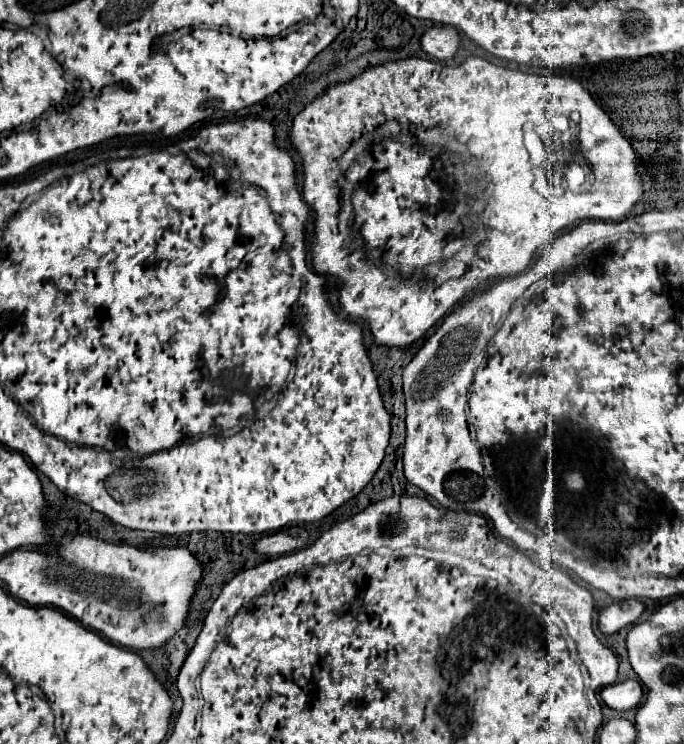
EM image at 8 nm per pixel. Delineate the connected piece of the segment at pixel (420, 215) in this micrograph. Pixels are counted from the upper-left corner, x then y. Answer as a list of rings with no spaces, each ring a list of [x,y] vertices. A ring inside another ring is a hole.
[[[484,47],[478,49],[478,51],[482,51],[482,55],[469,56],[462,65],[456,65],[456,67],[440,65],[440,63],[434,63],[434,61],[428,61],[428,59],[418,59],[418,57],[408,57],[408,59],[402,59],[402,61],[392,61],[392,63],[384,63],[384,65],[378,65],[378,67],[370,67],[362,75],[354,77],[348,83],[328,87],[322,97],[318,97],[310,105],[306,105],[306,109],[296,115],[294,125],[292,125],[290,137],[292,137],[292,143],[294,143],[294,147],[298,149],[302,161],[304,161],[304,199],[306,199],[308,207],[312,209],[312,213],[316,217],[316,235],[314,235],[314,243],[312,243],[314,267],[322,275],[338,277],[338,281],[342,285],[342,289],[340,289],[342,307],[348,311],[348,315],[366,319],[369,327],[372,327],[376,343],[380,343],[380,345],[406,347],[406,345],[414,343],[438,319],[442,319],[446,315],[446,311],[450,311],[457,301],[460,301],[461,298],[464,299],[467,293],[479,290],[481,285],[491,278],[502,277],[502,275],[504,277],[506,275],[516,275],[516,273],[524,271],[528,267],[528,263],[532,261],[534,251],[538,247],[542,247],[542,245],[548,245],[566,227],[572,227],[572,225],[576,225],[580,221],[586,221],[586,219],[604,219],[604,221],[624,219],[628,215],[628,211],[634,207],[634,203],[642,197],[638,155],[634,153],[630,143],[622,137],[622,133],[616,129],[616,125],[610,121],[610,117],[592,101],[590,93],[578,81],[574,81],[574,77],[566,74],[555,75],[550,73],[549,75],[539,75],[512,71],[512,69],[506,69],[503,66],[503,60],[508,61],[508,59],[500,59],[500,57],[492,55],[492,53],[488,53]],[[386,121],[398,121],[402,126],[400,134],[393,136],[394,138],[400,139],[400,136],[403,135],[405,143],[418,142],[420,144],[421,142],[421,145],[408,147],[408,145],[398,143],[396,139],[384,139],[382,143],[372,145],[372,153],[366,151],[362,155],[360,163],[352,165],[346,171],[346,179],[358,183],[358,189],[356,189],[356,193],[352,197],[356,215],[350,221],[350,227],[356,229],[362,237],[354,237],[348,233],[347,229],[350,211],[344,210],[340,206],[342,191],[336,185],[336,181],[342,177],[342,169],[338,165],[338,159],[352,145],[352,141],[358,141],[362,135],[374,133]],[[428,147],[434,149],[434,156],[440,157],[443,162],[442,165],[448,159],[448,169],[446,169],[448,173],[438,173],[434,169],[434,157],[432,157],[432,151]]]

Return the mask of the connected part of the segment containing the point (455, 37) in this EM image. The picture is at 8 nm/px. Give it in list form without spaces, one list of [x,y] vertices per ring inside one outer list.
[[[432,27],[422,35],[422,49],[440,61],[454,59],[460,49],[460,35],[454,27]]]

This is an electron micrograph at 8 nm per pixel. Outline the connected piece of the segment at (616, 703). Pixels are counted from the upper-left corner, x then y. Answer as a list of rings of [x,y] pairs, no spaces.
[[[622,681],[622,683],[614,683],[608,685],[600,691],[600,699],[616,711],[628,711],[632,707],[638,707],[640,699],[642,699],[642,687],[638,681]]]

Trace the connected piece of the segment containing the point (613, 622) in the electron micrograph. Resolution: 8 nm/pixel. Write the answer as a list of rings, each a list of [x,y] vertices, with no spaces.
[[[626,599],[626,601],[612,603],[612,605],[608,605],[606,609],[600,611],[598,629],[604,635],[616,633],[616,631],[636,623],[640,619],[642,611],[644,611],[644,605],[638,599]]]

